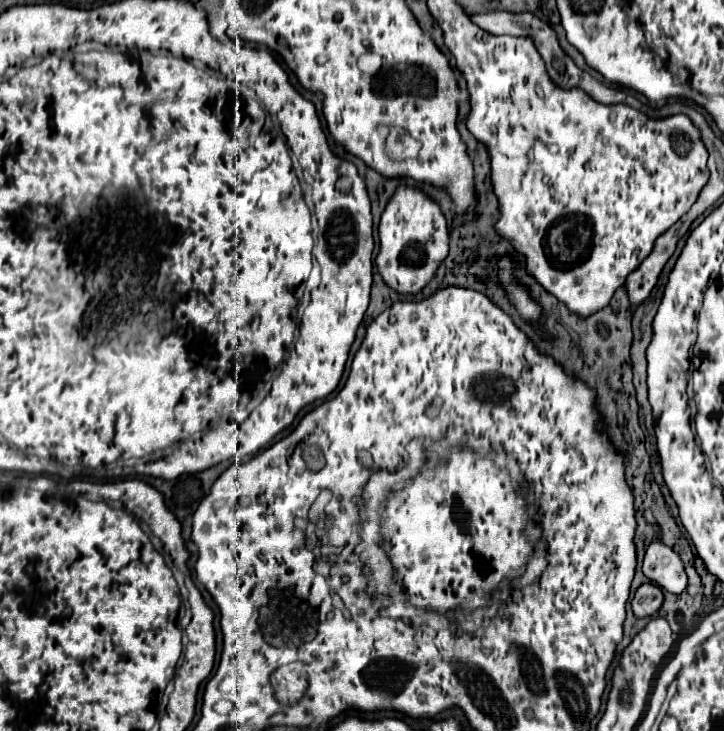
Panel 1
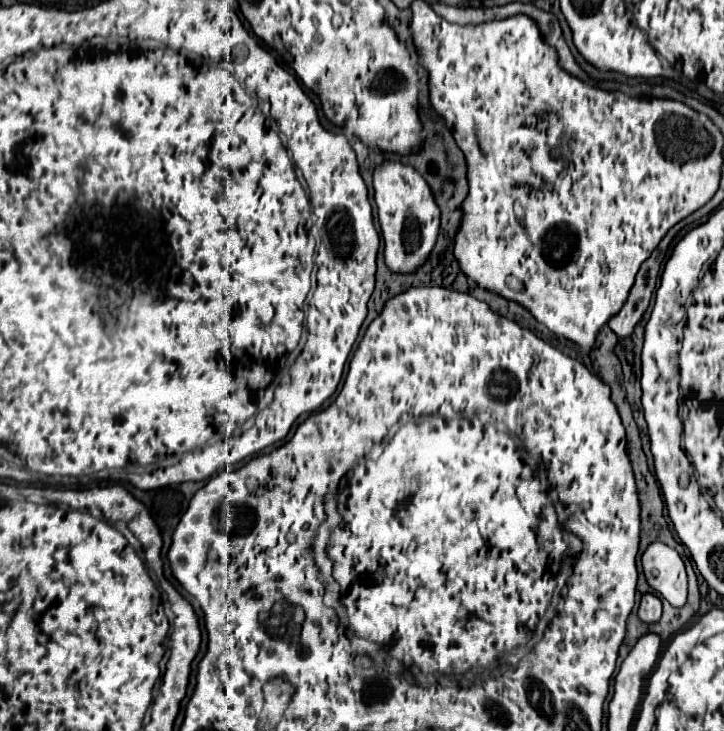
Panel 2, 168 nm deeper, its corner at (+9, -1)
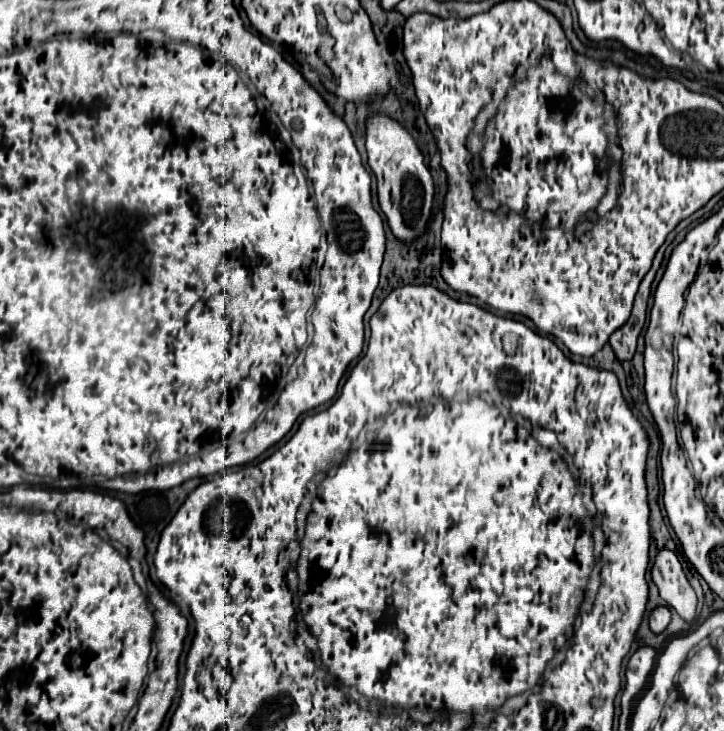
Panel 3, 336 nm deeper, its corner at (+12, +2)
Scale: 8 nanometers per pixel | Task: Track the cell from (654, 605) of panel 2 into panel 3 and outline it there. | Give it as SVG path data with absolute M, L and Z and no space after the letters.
M658 606L652 614L650 614L650 630L654 632L654 634L660 634L660 632L664 632L666 628L668 628L668 624L670 624L670 610L666 608L666 606Z

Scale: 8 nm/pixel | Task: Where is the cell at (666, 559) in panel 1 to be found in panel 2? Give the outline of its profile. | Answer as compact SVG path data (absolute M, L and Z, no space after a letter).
M651 543L641 555L641 567L647 583L673 607L683 607L687 599L685 565L675 549L665 543Z

